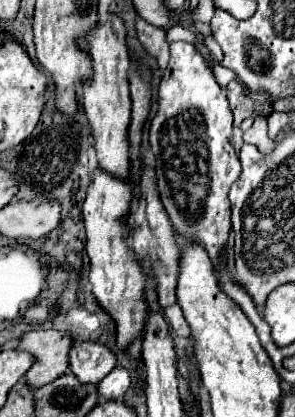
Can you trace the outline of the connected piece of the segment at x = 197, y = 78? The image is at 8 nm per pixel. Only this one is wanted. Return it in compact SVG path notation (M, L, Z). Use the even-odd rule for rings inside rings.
M171 42L169 48L171 60L159 84L157 114L149 128L149 144L157 160L159 194L177 232L183 238L199 240L217 264L217 254L225 250L231 228L227 194L241 174L241 164L229 144L233 114L199 48L191 42Z

